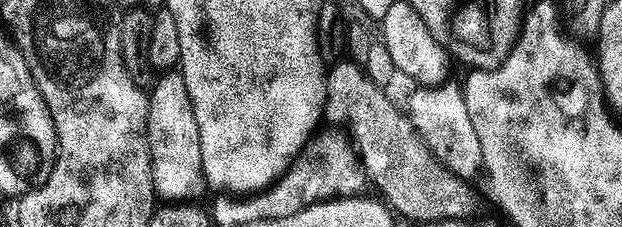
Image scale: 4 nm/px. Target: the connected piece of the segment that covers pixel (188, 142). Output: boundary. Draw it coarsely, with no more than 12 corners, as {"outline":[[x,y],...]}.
{"outline":[[178,73],[147,100],[156,196],[194,202],[207,190],[201,133]]}

